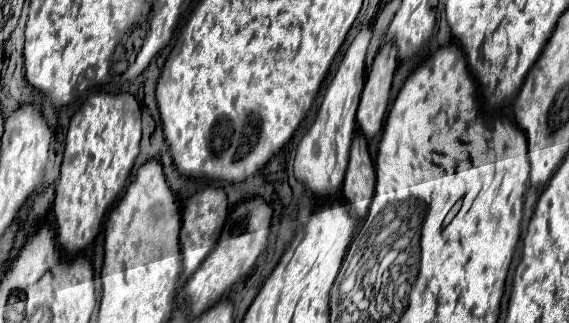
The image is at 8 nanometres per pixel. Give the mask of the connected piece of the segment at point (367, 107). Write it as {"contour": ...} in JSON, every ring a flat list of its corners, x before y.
{"contour":[[385,43,381,45,381,49,373,59,365,89,361,93,361,103,357,109,359,129,369,139,375,137,383,127,395,69,397,69,397,49]]}

